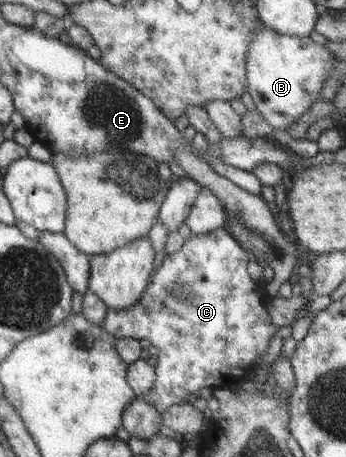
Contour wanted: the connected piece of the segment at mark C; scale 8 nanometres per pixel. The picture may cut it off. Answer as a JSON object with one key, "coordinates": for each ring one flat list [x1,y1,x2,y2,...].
{"coordinates":[[223,228,191,234,178,251,163,257,160,267,148,279,138,303,122,311,107,308,103,319,106,333,116,339,147,339,150,346,158,349,154,385,139,397,150,403,158,413,166,411,171,405,184,404,194,391,202,387,231,389,235,384,242,383,254,369,256,357,267,351,270,338,277,330,265,308,265,303,272,296,265,295,263,285,248,276,246,263,250,258,249,251,240,247,238,241]]}

